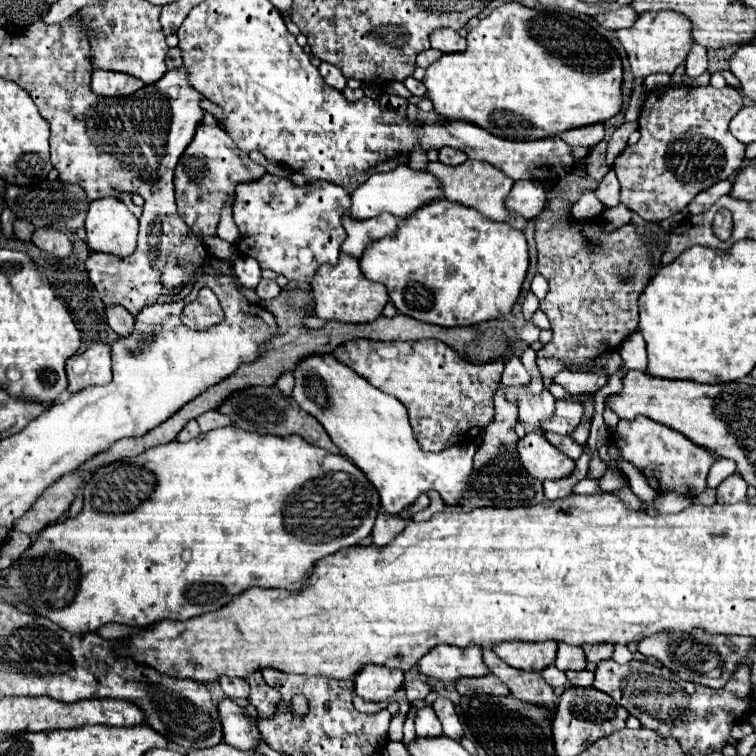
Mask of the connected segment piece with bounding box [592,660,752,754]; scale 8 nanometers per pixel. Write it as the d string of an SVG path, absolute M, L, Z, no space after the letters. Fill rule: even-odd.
M604 660L598 664L594 674L596 678L592 686L596 690L612 696L620 706L624 706L632 716L636 716L642 726L656 730L662 736L674 736L686 754L692 748L698 748L700 754L708 754L710 750L722 750L730 738L732 726L740 722L742 716L750 710L748 698L752 698L752 688L746 664L740 664L728 684L720 690L684 682L664 666L654 666L638 660L632 660L628 664ZM734 702L742 702L744 710L738 712Z

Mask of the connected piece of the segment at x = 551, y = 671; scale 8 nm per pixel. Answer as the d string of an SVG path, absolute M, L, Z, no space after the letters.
M550 664L548 668L544 668L540 674L542 674L542 678L544 678L552 688L562 688L562 686L566 686L566 682L568 682L566 674L564 674L562 670L558 670L554 664Z

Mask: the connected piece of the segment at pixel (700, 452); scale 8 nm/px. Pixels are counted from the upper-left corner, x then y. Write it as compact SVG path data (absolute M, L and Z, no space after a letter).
M636 416L636 420L620 420L618 426L610 430L610 444L620 450L622 458L630 462L646 478L646 482L654 480L660 492L676 492L690 498L706 490L708 470L716 462L716 456L690 442L684 434L646 416Z

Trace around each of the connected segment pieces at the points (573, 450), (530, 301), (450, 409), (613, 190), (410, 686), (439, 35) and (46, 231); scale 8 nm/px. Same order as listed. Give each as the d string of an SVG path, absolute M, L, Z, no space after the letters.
M544 432L544 436L550 440L550 444L554 444L560 452L564 452L568 458L578 460L582 454L582 446L576 444L570 436L562 436L562 434L554 434L554 432Z
M528 290L526 298L524 298L524 302L522 302L522 312L524 312L526 322L532 322L532 316L534 316L536 310L538 310L538 298L534 296L532 290Z
M352 340L338 346L334 356L366 378L374 388L396 396L406 406L412 432L424 452L440 452L452 444L470 444L494 420L492 396L504 370L502 360L470 364L440 340Z
M610 170L610 172L604 176L604 180L600 182L600 186L594 190L594 194L596 194L596 198L598 198L606 208L620 204L620 184L618 184L618 180L616 180L614 170Z
M412 680L412 682L408 682L404 686L404 690L406 690L408 700L410 702L416 702L416 700L424 700L432 688L426 682L422 682L422 680Z
M442 28L438 32L434 32L430 36L430 42L432 42L432 48L444 52L444 54L454 54L454 52L464 52L468 48L466 44L466 38L462 38L456 30L452 28Z
M36 228L32 234L32 242L40 250L44 250L56 258L66 258L72 254L72 244L70 244L68 236L54 228Z

